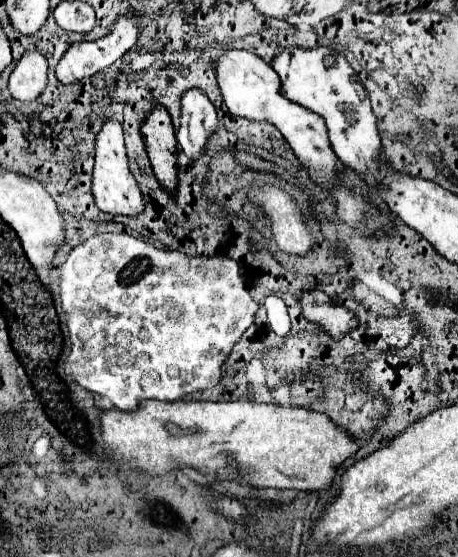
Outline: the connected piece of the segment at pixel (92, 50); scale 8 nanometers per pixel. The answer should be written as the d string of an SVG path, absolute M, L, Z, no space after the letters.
M119 16L119 20L115 20L115 28L111 28L111 32L107 36L101 36L99 40L93 40L93 42L75 42L63 54L63 58L59 60L59 64L55 68L59 82L71 84L75 80L89 78L93 74L101 72L103 68L111 66L119 58L123 58L139 40L139 22L141 22L141 16L131 16L131 20L127 20L127 16Z

